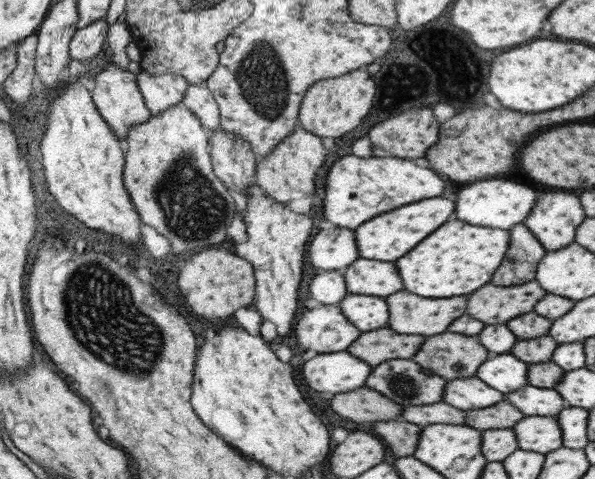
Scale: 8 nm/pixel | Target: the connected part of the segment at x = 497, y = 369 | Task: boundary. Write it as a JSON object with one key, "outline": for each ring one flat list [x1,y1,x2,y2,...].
{"outline":[[495,355,493,359,483,361,475,371,475,377,499,393,509,393,527,384,527,363,513,355]]}

